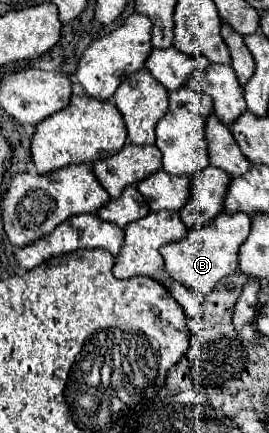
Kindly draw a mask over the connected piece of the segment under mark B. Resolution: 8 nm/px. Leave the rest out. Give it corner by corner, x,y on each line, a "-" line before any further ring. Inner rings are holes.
221,212
211,224
189,230
189,236
185,236
181,242
165,244
159,248
159,252
165,260
165,270
169,274
173,274
171,276
173,280
199,292
201,296
207,296
221,278
237,272
237,266
239,266
237,252
249,236
249,226
251,226
251,218
247,214

